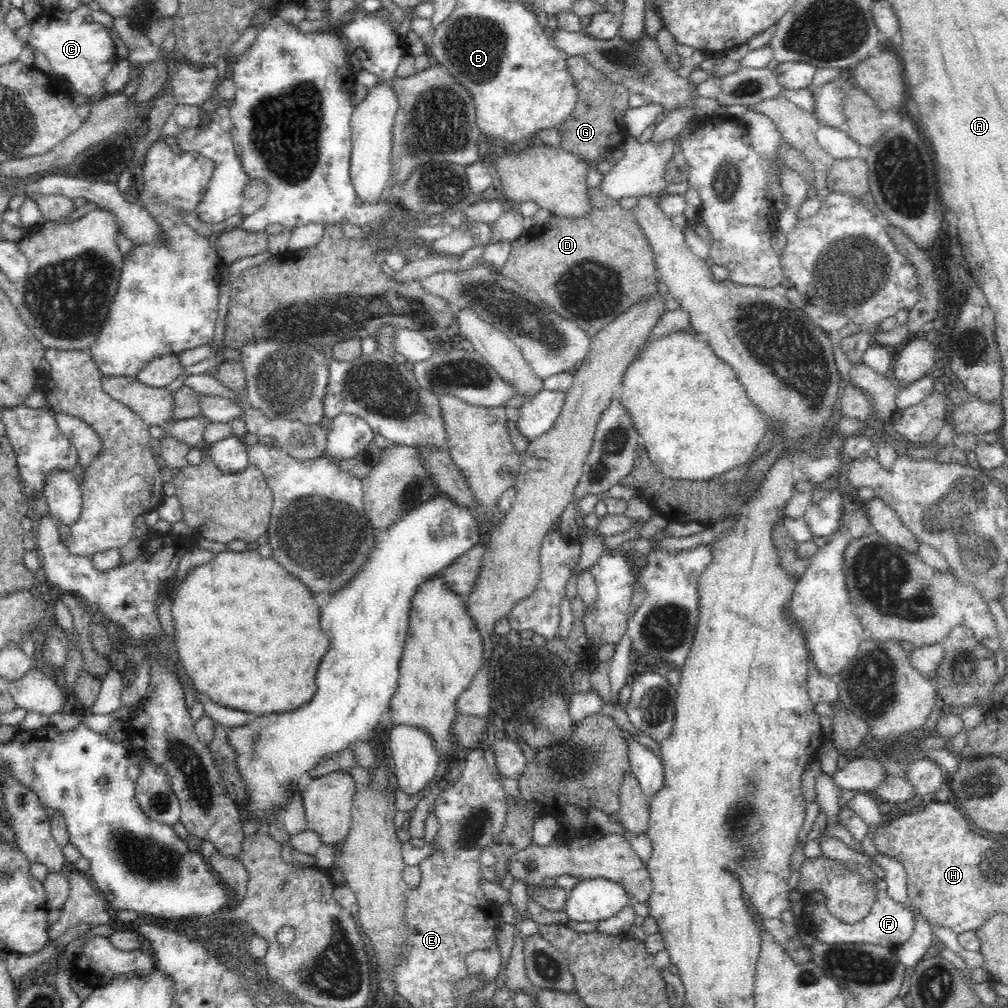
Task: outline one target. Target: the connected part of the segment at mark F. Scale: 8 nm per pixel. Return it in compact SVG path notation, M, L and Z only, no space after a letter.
M878 878L876 882L877 898L866 918L854 923L846 924L844 921L838 921L827 910L825 894L823 892L808 893L805 896L806 910L804 910L804 919L810 926L810 932L814 932L815 939L824 941L824 943L858 943L858 944L878 944L895 950L901 944L904 944L912 936L915 916L913 912L896 904L888 894L886 894L886 882Z

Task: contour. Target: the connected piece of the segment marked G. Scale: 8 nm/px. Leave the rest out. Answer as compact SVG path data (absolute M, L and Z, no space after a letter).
M572 56L566 63L569 64L570 75L576 83L578 94L575 110L570 114L570 118L556 127L562 133L560 147L586 162L598 162L598 158L607 150L606 148L616 148L628 135L623 118L624 113L630 109L628 106L630 90L622 86L615 87L608 78L580 56Z

